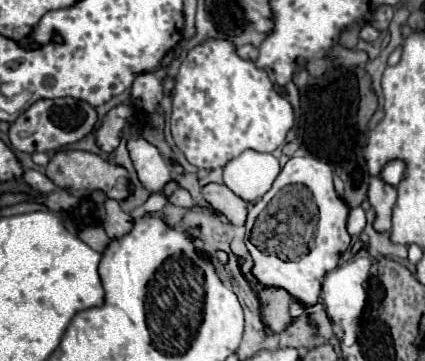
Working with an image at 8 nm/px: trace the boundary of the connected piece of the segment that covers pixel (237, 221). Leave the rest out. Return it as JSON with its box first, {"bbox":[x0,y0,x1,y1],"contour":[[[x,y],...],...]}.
{"bbox":[202,183,248,225],"contour":[[[208,183],[202,187],[202,197],[216,209],[220,211],[232,225],[244,225],[246,213],[248,213],[248,203],[240,199],[236,193],[232,193],[226,185],[218,183]]]}

